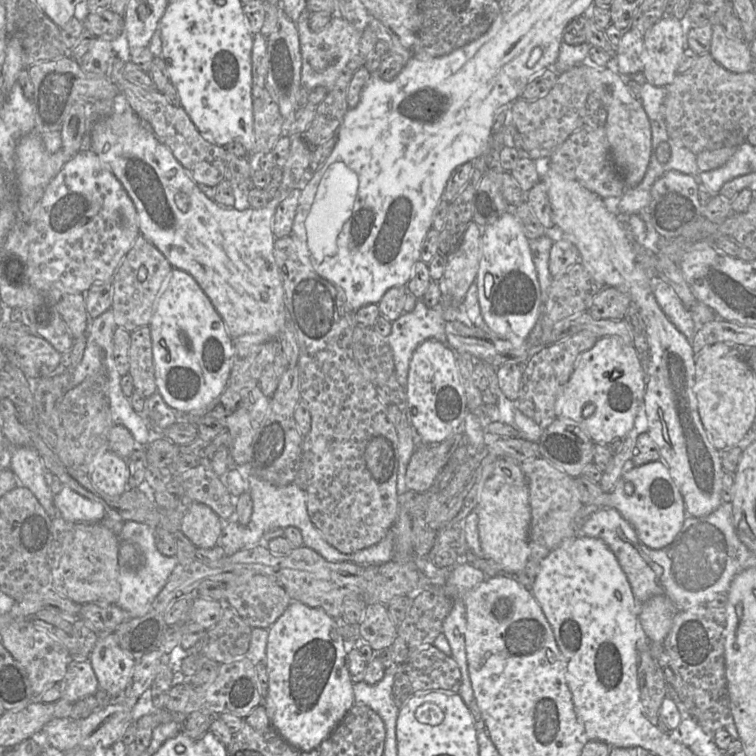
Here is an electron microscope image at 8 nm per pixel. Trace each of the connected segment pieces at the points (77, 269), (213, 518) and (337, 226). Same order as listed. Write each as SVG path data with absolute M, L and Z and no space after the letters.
M81 150L76 153L62 169L51 179L45 191L32 211L27 222L27 244L28 244L28 275L32 285L43 290L60 290L66 293L85 293L96 283L111 281L118 266L125 255L132 248L135 240L140 236L138 215L133 202L123 188L120 181L111 170L91 150Z
M192 502L182 521L180 531L197 547L212 548L219 544L224 521L207 505Z
M343 162L332 164L325 172L305 221L308 248L317 262L336 254L337 238L352 215L358 188L357 175Z

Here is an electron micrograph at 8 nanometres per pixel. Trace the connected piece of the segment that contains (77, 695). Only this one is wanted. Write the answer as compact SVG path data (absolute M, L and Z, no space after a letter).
M73 659L59 685L62 699L70 703L94 695L100 689L89 659Z

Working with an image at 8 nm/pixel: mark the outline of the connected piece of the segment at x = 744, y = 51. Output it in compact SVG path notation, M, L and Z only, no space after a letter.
M712 25L709 54L726 70L733 73L751 71L752 54L745 41L732 39L723 25Z

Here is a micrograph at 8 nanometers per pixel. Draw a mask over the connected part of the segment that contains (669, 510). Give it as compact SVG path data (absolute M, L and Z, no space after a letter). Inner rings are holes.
M662 460L634 466L623 472L610 493L604 493L592 501L598 507L615 508L635 529L639 540L651 549L662 549L671 544L680 532L688 515L683 496L669 469ZM631 482L634 492L628 495L624 484Z

